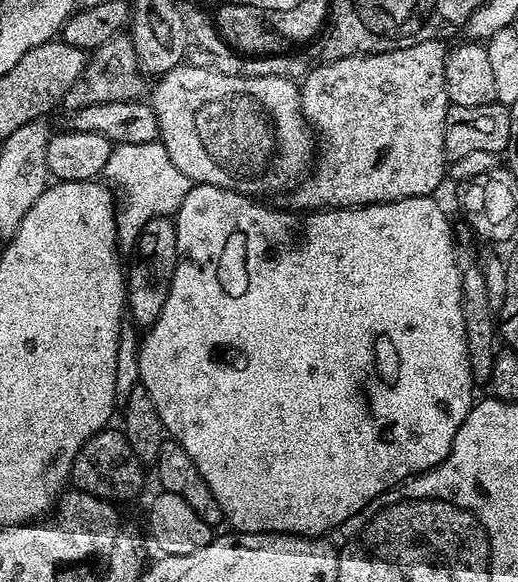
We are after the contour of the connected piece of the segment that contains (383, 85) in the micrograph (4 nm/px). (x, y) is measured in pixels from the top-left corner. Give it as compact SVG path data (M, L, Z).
M431 40L389 52L328 60L304 84L302 80L304 119L328 139L328 145L311 171L287 193L287 207L306 213L432 196L444 176L446 180L444 131L450 105L444 70L448 54L445 41Z

